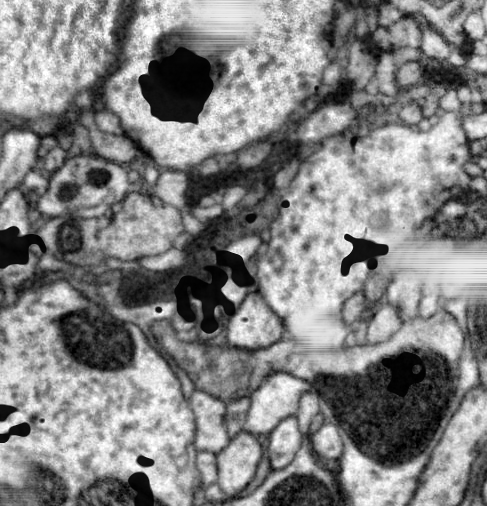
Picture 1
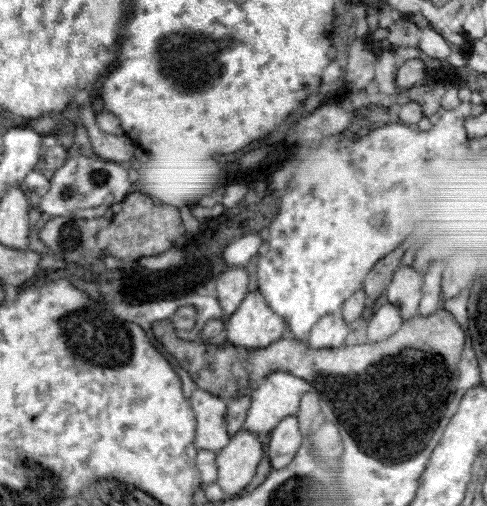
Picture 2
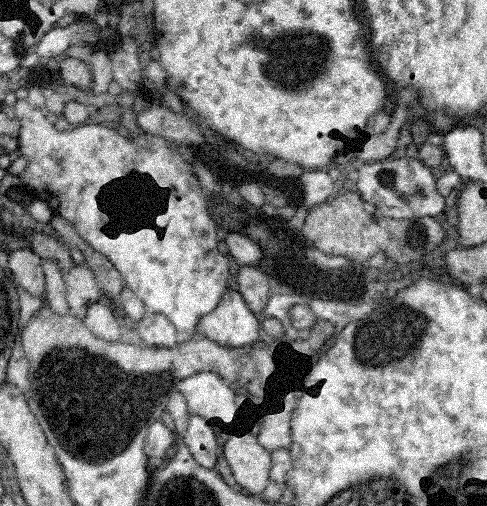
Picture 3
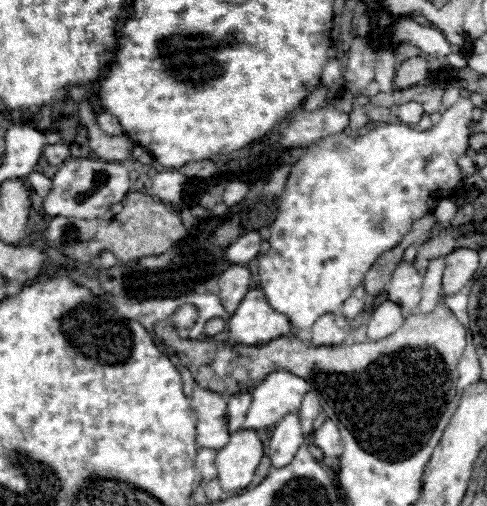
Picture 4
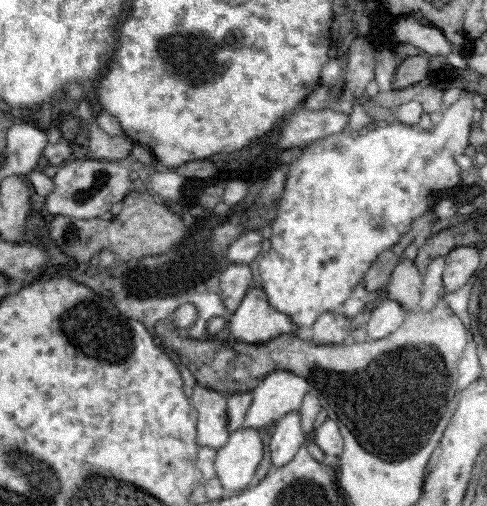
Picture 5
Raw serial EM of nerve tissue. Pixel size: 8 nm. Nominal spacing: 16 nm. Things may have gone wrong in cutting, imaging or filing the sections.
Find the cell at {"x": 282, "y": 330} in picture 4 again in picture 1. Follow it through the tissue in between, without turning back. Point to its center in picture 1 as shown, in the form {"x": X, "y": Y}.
{"x": 255, "y": 326}

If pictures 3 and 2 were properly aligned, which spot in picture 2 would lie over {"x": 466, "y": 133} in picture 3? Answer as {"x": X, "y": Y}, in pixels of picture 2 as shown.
{"x": 20, "y": 133}

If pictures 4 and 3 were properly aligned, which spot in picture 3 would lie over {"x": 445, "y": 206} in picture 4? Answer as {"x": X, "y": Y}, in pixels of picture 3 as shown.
{"x": 41, "y": 206}

